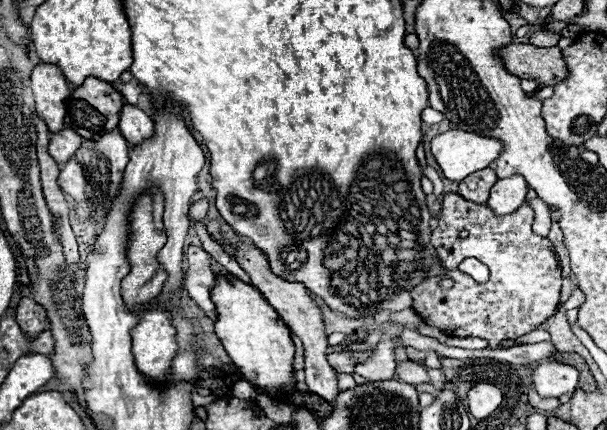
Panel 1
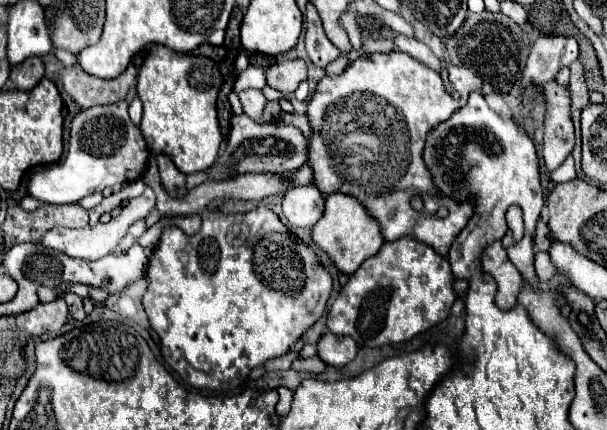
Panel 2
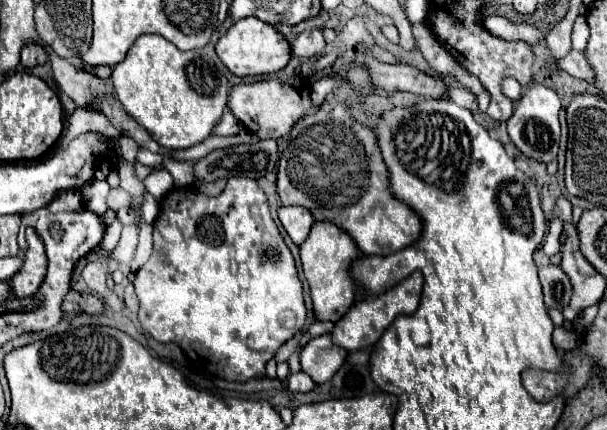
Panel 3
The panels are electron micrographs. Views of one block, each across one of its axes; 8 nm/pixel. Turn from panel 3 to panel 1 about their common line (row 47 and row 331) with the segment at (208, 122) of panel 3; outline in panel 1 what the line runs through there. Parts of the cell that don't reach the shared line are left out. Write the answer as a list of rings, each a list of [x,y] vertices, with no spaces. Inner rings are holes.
[[[146,308],[138,326],[132,330],[132,352],[136,358],[136,366],[140,372],[152,378],[164,378],[170,370],[172,356],[176,354],[176,340],[174,340],[174,326],[170,324],[170,314],[156,308]]]

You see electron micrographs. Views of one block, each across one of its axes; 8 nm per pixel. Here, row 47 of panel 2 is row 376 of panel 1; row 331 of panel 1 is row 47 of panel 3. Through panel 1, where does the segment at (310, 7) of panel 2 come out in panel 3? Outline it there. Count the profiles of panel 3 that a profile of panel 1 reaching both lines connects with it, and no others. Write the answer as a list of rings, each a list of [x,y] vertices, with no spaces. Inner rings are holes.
[[[308,30],[302,32],[294,42],[292,42],[292,54],[298,58],[312,58],[312,56],[320,56],[324,52],[324,36],[320,30]]]

